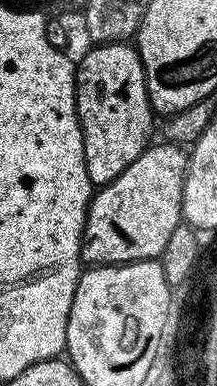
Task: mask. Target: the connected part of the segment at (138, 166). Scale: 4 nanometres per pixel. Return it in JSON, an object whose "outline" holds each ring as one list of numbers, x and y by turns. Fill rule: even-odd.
{"outline":[[167,141,153,142,133,161,123,173,118,173,114,181,99,188,88,205,88,216,84,226,82,259,88,265,115,265,136,263,140,259,159,259,170,241,170,233,181,226,184,210,184,178,188,172,189,152,183,146]]}

